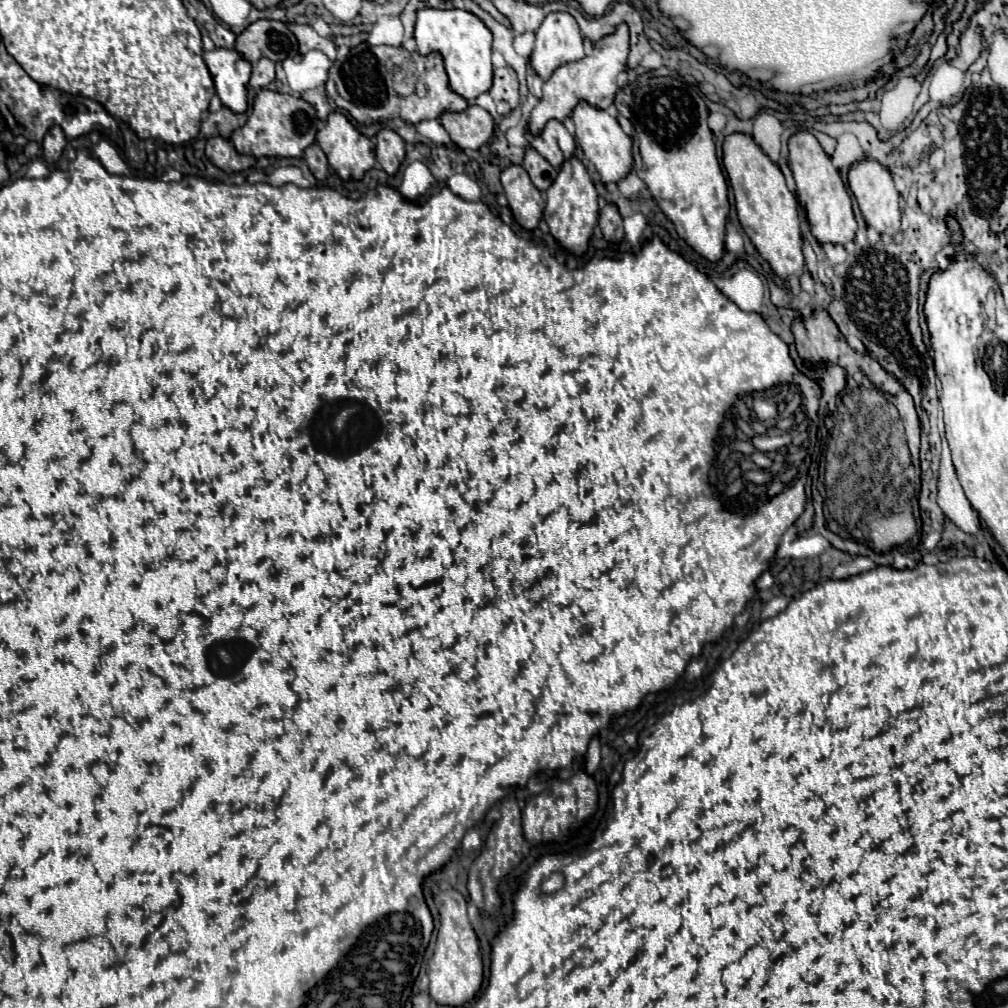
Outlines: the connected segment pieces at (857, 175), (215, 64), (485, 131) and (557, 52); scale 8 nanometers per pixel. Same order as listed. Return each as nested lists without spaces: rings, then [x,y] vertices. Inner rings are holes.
[[[864,157],[862,161],[858,161],[850,167],[848,185],[854,193],[854,197],[858,199],[858,205],[860,205],[860,211],[862,211],[866,223],[876,227],[880,235],[894,237],[894,233],[900,229],[900,201],[898,201],[898,191],[894,187],[890,171],[884,165],[880,165],[878,161]]]
[[[236,49],[204,51],[204,61],[210,69],[220,101],[234,113],[246,111],[252,63],[244,61],[244,55]]]
[[[478,105],[460,113],[442,113],[438,121],[460,149],[480,149],[494,133],[492,115]]]
[[[550,13],[536,31],[530,63],[542,79],[548,79],[556,67],[584,55],[584,35],[576,19],[570,13]]]

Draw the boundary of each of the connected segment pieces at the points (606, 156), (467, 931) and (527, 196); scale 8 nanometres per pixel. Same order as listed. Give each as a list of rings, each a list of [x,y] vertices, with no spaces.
[[[578,101],[578,105],[572,111],[572,121],[576,125],[576,141],[594,163],[596,171],[600,173],[604,183],[616,183],[618,179],[626,177],[626,173],[632,169],[632,141],[630,137],[620,129],[616,117],[608,115],[604,109],[596,109],[594,105],[588,105],[586,101]]]
[[[440,891],[436,895],[436,901],[442,901],[440,907],[440,931],[434,955],[428,965],[428,977],[430,977],[430,997],[432,1001],[440,1005],[460,1007],[476,997],[476,993],[482,987],[484,981],[484,969],[482,969],[482,957],[480,957],[480,945],[478,937],[470,925],[468,911],[466,911],[466,899],[454,891]]]
[[[508,165],[502,171],[502,187],[508,199],[508,205],[514,213],[514,219],[524,229],[534,229],[540,221],[546,201],[542,193],[532,185],[528,173],[522,165]]]

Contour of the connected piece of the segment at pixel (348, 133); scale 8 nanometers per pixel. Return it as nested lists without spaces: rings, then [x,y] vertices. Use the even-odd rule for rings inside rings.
[[[340,111],[328,115],[326,125],[316,133],[316,141],[342,179],[362,179],[376,163],[374,141],[362,135]]]

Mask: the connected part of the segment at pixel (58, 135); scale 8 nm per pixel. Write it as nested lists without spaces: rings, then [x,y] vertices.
[[[54,125],[54,127],[46,133],[46,137],[44,137],[44,141],[42,141],[42,153],[44,153],[46,163],[58,161],[60,155],[62,155],[64,145],[66,145],[64,133],[62,133],[62,129],[60,129],[58,125]]]

